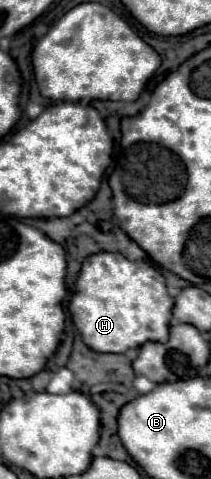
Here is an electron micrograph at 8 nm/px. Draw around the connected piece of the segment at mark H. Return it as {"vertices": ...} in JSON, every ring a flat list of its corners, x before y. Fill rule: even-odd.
{"vertices":[[95,253,83,261,75,293,69,303,69,311,75,327,79,329,83,343,97,353,125,353,127,349,139,349,147,341,165,343,169,337,173,297,167,293,165,277,149,261,129,261,121,253]]}

